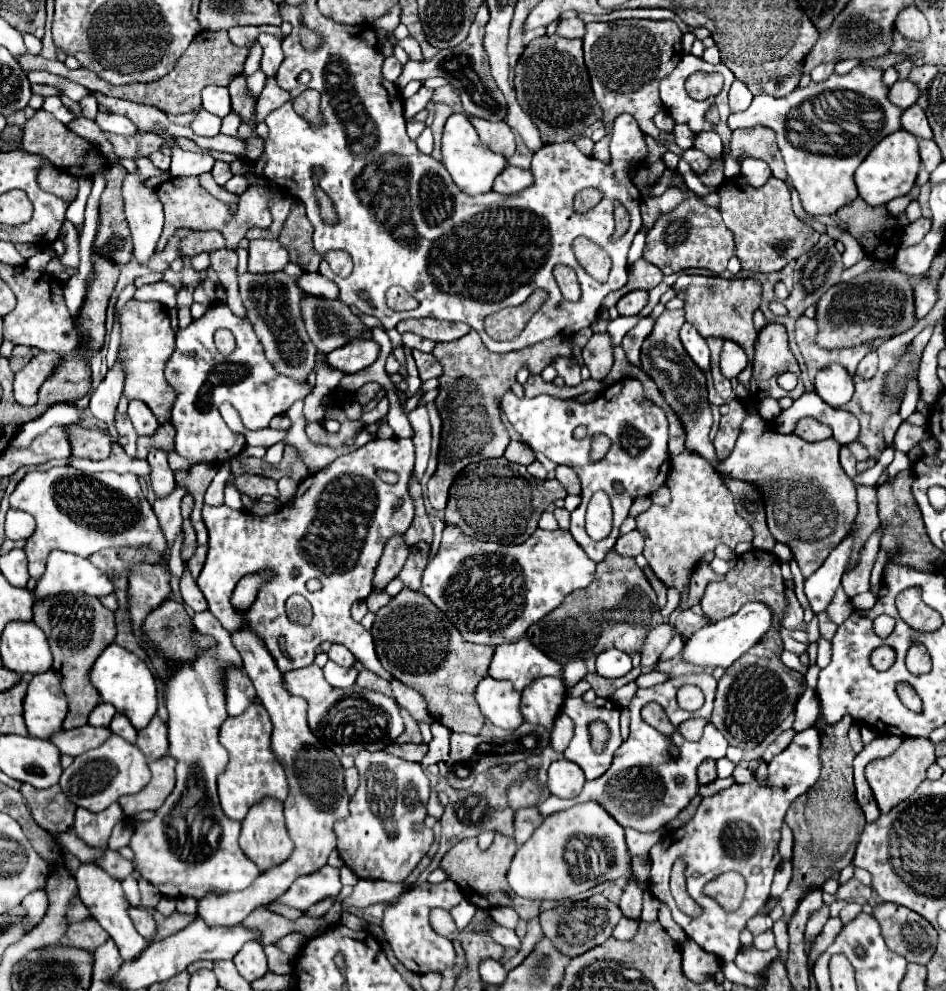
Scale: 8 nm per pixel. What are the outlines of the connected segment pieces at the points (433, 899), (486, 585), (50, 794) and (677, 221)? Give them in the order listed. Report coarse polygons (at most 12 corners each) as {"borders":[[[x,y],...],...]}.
{"borders":[[[423,882],[385,910],[391,950],[415,974],[455,966],[429,924],[463,898],[457,882]],[[447,524],[421,592],[467,642],[517,642],[595,562],[569,530]],[[59,786],[19,790],[33,820],[57,834],[73,828],[73,802]],[[689,196],[657,218],[643,258],[721,274],[735,254],[719,210]]]}

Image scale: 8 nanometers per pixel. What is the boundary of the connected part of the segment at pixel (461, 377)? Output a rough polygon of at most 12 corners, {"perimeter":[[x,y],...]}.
{"perimeter":[[475,330],[433,350],[443,366],[435,510],[471,462],[511,442],[501,394],[521,368],[571,356],[567,338],[495,354]]}

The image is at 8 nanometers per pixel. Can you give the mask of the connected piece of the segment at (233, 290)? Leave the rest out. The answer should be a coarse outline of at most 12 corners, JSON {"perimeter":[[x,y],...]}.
{"perimeter":[[235,250],[211,252],[211,266],[227,286],[227,304],[247,316],[239,296]]}

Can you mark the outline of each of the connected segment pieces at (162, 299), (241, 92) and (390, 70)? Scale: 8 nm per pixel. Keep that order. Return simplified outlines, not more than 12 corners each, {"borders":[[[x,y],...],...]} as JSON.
{"borders":[[[167,282],[145,284],[134,298],[175,308],[175,288]],[[245,78],[229,84],[231,108],[241,120],[253,120],[255,98],[249,96]],[[395,56],[385,58],[383,78],[395,82],[401,64]]]}

